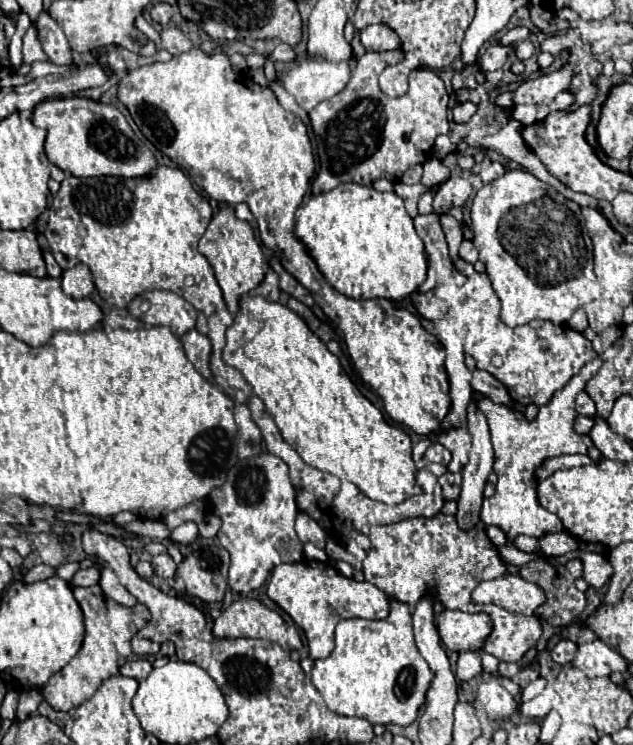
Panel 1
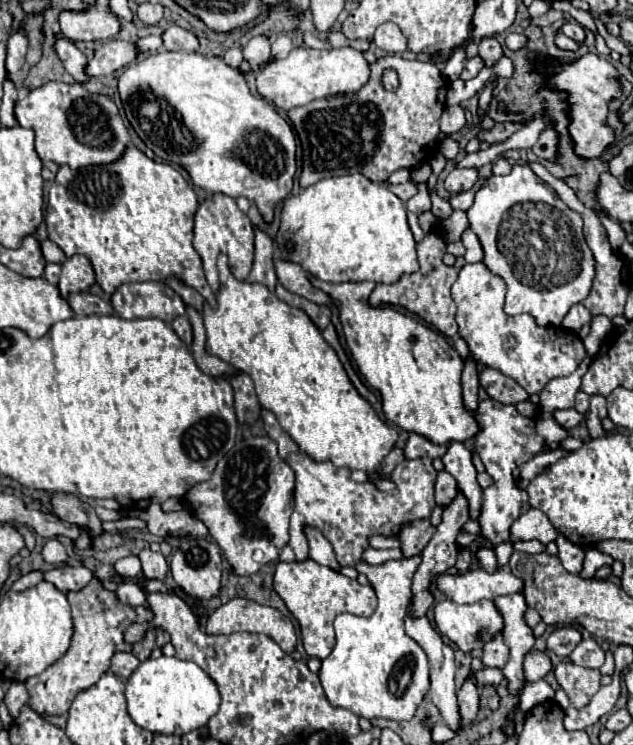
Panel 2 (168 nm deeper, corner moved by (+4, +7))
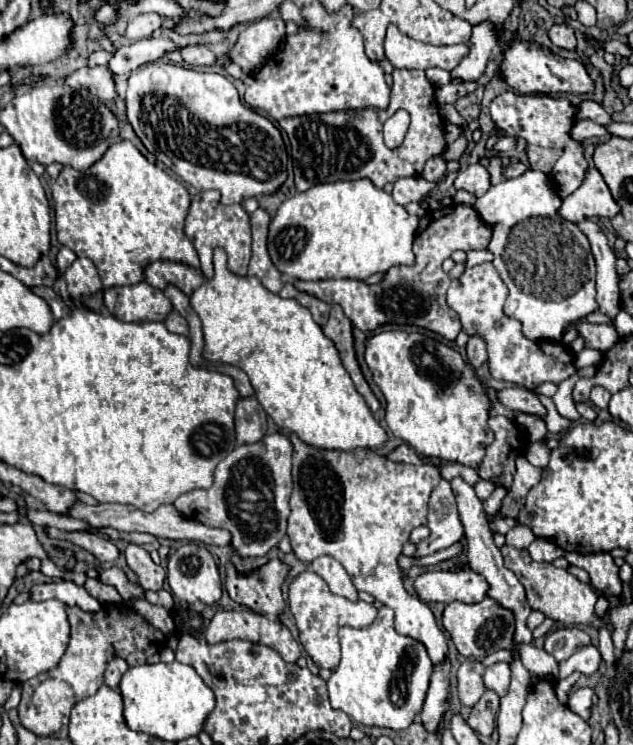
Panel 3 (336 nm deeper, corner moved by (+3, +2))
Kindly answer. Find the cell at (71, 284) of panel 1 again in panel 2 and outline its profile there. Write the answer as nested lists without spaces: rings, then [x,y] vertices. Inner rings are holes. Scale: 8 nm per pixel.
[[[74,255],[62,263],[62,275],[60,275],[60,283],[58,283],[62,297],[66,297],[70,293],[86,291],[94,283],[96,283],[96,277],[94,277],[94,269],[92,269],[88,257]]]

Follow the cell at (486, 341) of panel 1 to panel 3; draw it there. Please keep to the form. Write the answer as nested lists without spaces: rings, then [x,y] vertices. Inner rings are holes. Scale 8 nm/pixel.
[[[491,262],[467,268],[461,278],[453,280],[447,290],[449,306],[459,314],[463,330],[471,334],[479,334],[483,342],[487,342],[489,354],[489,372],[493,378],[523,386],[527,390],[535,390],[543,382],[561,384],[563,380],[571,378],[577,368],[573,364],[575,356],[563,342],[547,342],[547,340],[529,340],[521,332],[521,322],[507,318],[503,314],[503,304],[507,298],[507,286],[499,278],[497,270]]]

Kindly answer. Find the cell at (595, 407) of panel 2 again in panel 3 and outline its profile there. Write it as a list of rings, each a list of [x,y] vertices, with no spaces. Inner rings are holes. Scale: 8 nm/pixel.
[[[595,386],[595,388],[591,390],[591,396],[589,396],[589,400],[593,402],[593,406],[595,406],[595,408],[601,408],[601,410],[607,409],[609,398],[611,398],[611,394],[609,394],[605,388],[601,388],[601,386]]]

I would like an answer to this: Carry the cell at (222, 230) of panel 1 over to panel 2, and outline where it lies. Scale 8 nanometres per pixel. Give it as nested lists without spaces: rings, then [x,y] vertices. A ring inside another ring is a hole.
[[[216,193],[200,203],[200,207],[194,215],[194,249],[202,257],[206,279],[214,291],[218,291],[218,285],[220,285],[218,269],[216,269],[218,253],[228,255],[230,271],[234,273],[234,277],[238,277],[238,279],[248,277],[248,273],[252,269],[252,261],[254,261],[254,229],[252,229],[248,215],[238,209],[238,205],[232,197]]]

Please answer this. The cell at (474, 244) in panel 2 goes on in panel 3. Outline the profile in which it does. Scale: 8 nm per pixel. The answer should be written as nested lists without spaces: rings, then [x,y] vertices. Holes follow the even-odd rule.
[[[467,250],[467,262],[465,262],[465,266],[471,268],[471,266],[477,266],[477,264],[489,262],[491,258],[493,258],[493,254],[489,250]]]

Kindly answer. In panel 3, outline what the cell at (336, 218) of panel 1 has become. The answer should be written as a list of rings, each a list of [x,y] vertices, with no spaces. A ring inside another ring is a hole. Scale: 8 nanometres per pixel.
[[[367,178],[317,184],[279,206],[269,226],[267,246],[273,264],[289,278],[313,282],[329,278],[367,280],[377,272],[385,274],[391,266],[415,264],[411,244],[417,224],[417,216],[407,214],[391,194],[375,188]]]

